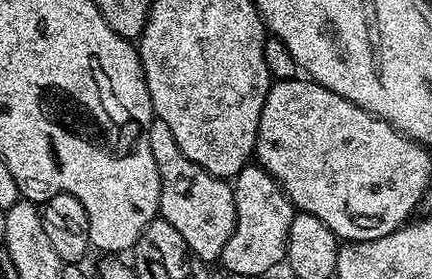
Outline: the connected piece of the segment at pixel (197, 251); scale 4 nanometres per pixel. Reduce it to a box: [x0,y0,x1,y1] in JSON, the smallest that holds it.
[149,121,237,263]

